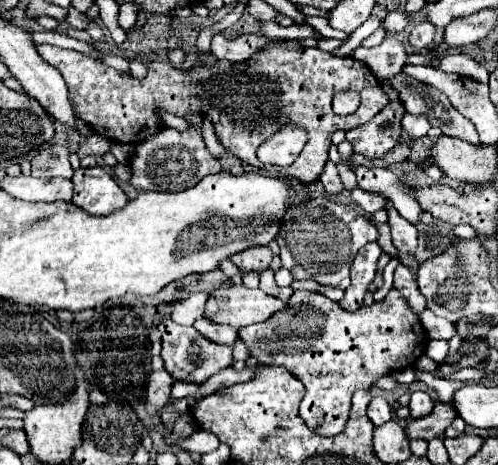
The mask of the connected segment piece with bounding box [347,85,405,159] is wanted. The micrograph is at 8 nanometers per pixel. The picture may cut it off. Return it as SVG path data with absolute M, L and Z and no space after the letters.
M383 85L383 89L389 95L389 105L365 125L347 131L347 141L353 145L353 151L367 159L385 157L401 139L401 117L405 115L403 103L395 89L389 89L389 85Z

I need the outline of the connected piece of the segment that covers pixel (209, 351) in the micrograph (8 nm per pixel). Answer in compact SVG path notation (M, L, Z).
M163 319L159 323L159 331L163 333L161 357L165 363L165 369L171 373L173 379L203 383L211 375L233 365L233 347L213 343L213 341L205 339L201 333L197 333L193 327L181 327L181 325L175 325L171 319Z

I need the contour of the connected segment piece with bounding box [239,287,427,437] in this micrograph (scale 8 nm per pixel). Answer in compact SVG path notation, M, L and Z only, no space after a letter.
M395 287L383 301L361 305L357 311L345 311L337 301L331 301L329 297L315 291L295 291L287 301L287 309L275 313L263 323L243 327L239 331L239 337L245 341L251 355L257 357L261 365L281 365L305 383L307 393L301 401L301 417L313 433L323 437L331 437L343 431L349 417L351 395L355 391L371 389L381 377L411 367L427 347L427 333L417 313L409 307L407 299Z

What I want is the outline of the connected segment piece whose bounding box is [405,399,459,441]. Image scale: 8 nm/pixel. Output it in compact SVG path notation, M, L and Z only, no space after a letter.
M435 401L435 409L431 411L431 415L427 417L421 417L421 419L415 419L413 423L407 425L405 433L409 439L433 439L433 437L439 437L443 435L443 431L453 423L453 419L457 417L459 413L455 411L455 405L453 401L449 403L443 403L443 401Z

